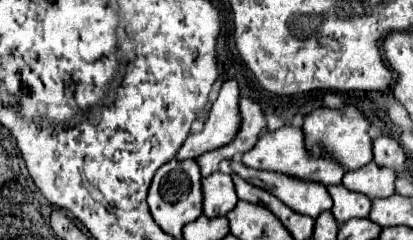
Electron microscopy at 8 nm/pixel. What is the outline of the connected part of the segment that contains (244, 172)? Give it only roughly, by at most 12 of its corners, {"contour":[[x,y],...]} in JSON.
{"contour":[[232,160],[232,172],[298,214],[332,208],[324,184]]}

